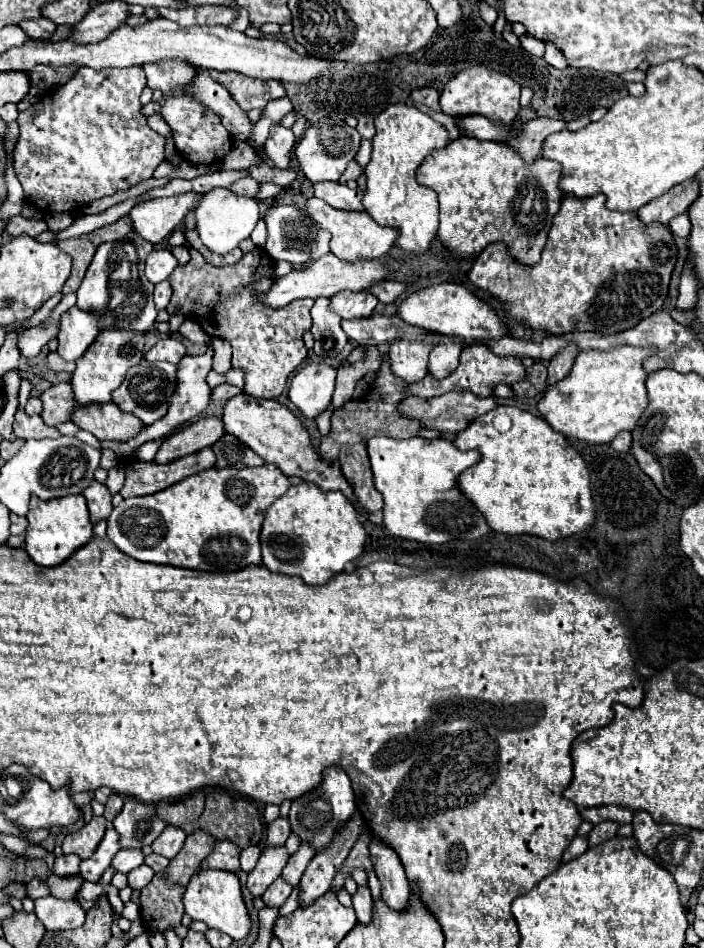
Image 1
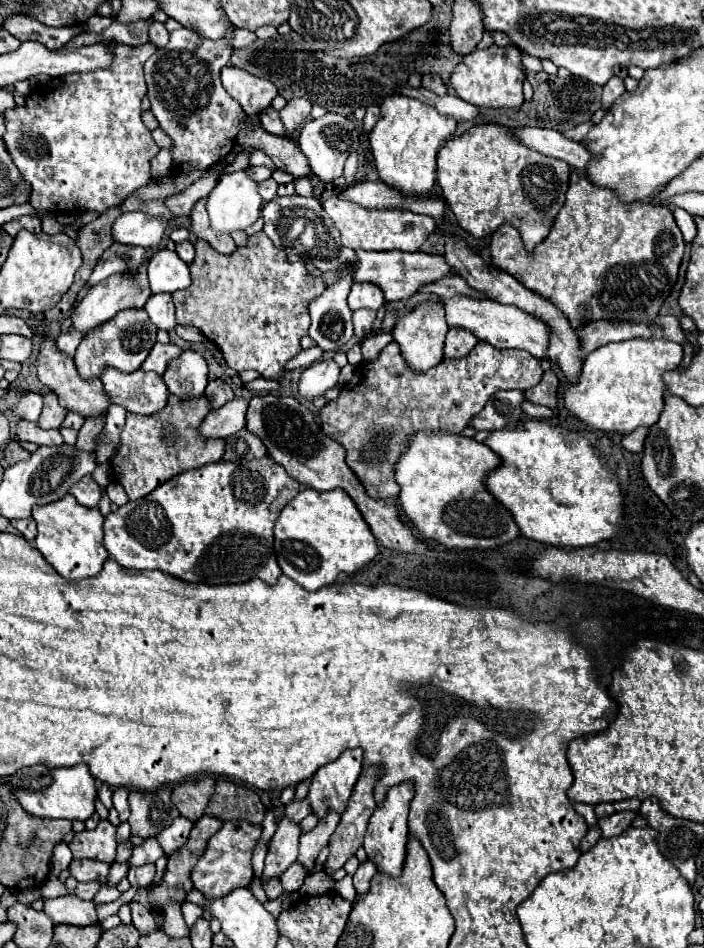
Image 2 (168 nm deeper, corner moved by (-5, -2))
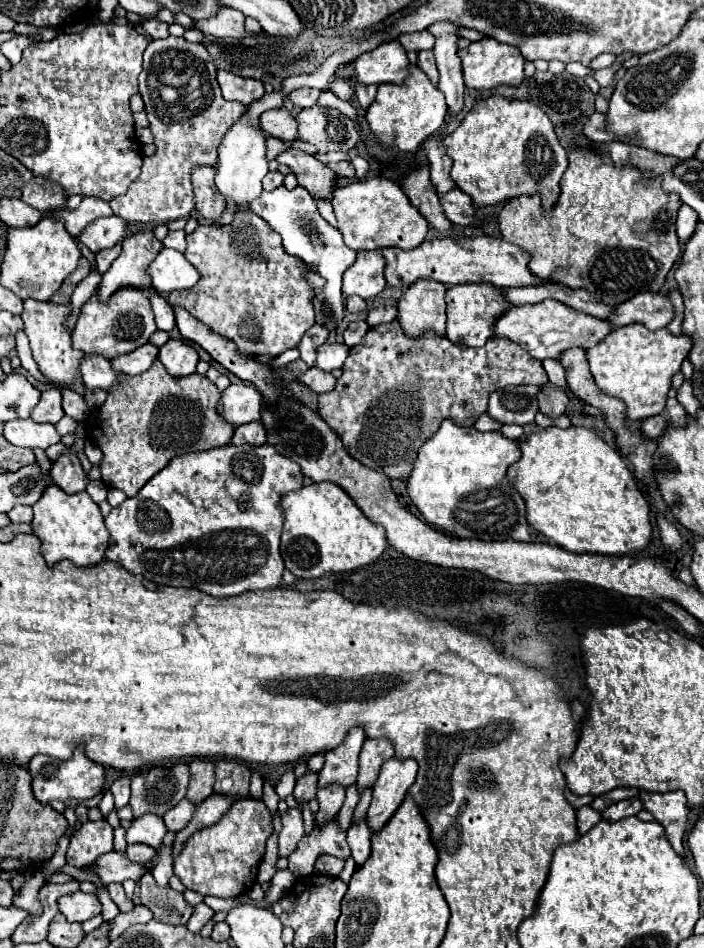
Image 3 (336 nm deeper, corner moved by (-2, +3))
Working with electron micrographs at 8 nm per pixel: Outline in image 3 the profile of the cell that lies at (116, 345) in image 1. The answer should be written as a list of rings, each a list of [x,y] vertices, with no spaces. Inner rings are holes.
[[[125,286],[119,288],[107,302],[97,300],[95,294],[89,298],[89,302],[81,308],[73,330],[73,348],[85,354],[101,354],[105,358],[115,358],[147,344],[155,330],[157,326],[153,324],[153,310],[147,294],[133,286]]]

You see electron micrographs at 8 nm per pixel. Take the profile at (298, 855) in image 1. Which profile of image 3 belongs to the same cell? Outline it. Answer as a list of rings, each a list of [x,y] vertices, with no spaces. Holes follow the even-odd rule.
[[[331,784],[327,788],[321,788],[317,792],[317,798],[319,798],[319,812],[315,814],[315,820],[317,822],[327,822],[339,812],[339,808],[345,802],[345,786]]]

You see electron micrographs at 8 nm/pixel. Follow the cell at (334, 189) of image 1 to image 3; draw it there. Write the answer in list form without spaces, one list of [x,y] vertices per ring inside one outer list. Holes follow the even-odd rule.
[[[453,188],[445,196],[441,196],[441,206],[445,210],[445,216],[457,226],[477,226],[479,224],[471,196],[461,192],[459,188]]]

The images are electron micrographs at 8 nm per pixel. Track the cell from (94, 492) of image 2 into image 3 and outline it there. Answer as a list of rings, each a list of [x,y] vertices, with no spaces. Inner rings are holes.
[[[63,452],[51,466],[55,484],[67,494],[77,494],[87,488],[89,478],[85,476],[79,458],[73,452]]]

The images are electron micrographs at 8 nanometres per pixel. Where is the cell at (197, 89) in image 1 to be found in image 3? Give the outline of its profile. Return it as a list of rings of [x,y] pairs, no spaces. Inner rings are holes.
[[[287,150],[277,156],[279,164],[285,164],[291,168],[291,172],[297,176],[299,186],[311,192],[313,198],[321,200],[331,200],[333,192],[337,188],[337,174],[321,164],[317,158],[303,150]]]

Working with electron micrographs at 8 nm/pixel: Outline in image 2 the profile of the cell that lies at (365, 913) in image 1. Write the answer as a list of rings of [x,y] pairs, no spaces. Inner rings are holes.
[[[366,861],[358,867],[358,871],[354,873],[354,887],[358,897],[364,897],[370,891],[370,881],[376,875],[376,867],[372,865],[372,861]]]

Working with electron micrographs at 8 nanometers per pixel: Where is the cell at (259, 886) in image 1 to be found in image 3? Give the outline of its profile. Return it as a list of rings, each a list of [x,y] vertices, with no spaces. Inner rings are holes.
[[[289,808],[287,812],[281,814],[283,830],[279,834],[279,856],[289,856],[295,848],[297,842],[303,838],[303,820],[301,820],[301,810],[299,808]]]

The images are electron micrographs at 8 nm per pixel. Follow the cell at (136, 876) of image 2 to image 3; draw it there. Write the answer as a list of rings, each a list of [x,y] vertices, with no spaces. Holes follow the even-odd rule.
[[[129,844],[127,846],[127,856],[133,862],[149,862],[155,854],[155,848],[145,846],[145,844]]]

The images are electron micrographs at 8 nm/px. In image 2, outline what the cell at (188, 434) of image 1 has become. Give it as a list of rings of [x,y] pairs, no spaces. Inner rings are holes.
[[[234,399],[234,401],[228,401],[224,407],[210,411],[198,427],[200,437],[226,439],[236,431],[244,429],[246,409],[248,409],[248,399]]]

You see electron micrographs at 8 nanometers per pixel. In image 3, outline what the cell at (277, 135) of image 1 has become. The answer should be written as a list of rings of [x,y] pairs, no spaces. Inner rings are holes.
[[[305,86],[305,88],[293,90],[293,92],[289,94],[289,98],[291,98],[291,102],[293,102],[297,108],[309,108],[309,106],[317,104],[319,94],[321,94],[321,90],[317,90],[317,88],[307,88],[307,86]]]

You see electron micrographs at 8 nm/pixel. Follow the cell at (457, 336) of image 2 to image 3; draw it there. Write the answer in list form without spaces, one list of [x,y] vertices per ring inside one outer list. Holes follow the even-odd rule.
[[[487,282],[449,286],[445,300],[447,300],[447,338],[451,342],[461,342],[467,346],[483,346],[493,336],[497,318],[511,306],[501,294],[501,288],[497,290],[497,286]]]

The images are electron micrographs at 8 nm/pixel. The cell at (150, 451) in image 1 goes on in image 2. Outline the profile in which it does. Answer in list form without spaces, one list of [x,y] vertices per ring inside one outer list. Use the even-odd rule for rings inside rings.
[[[216,379],[216,381],[208,383],[206,397],[210,399],[210,409],[218,409],[220,405],[234,399],[234,391],[232,391],[232,387],[228,383],[224,383],[222,379]]]

